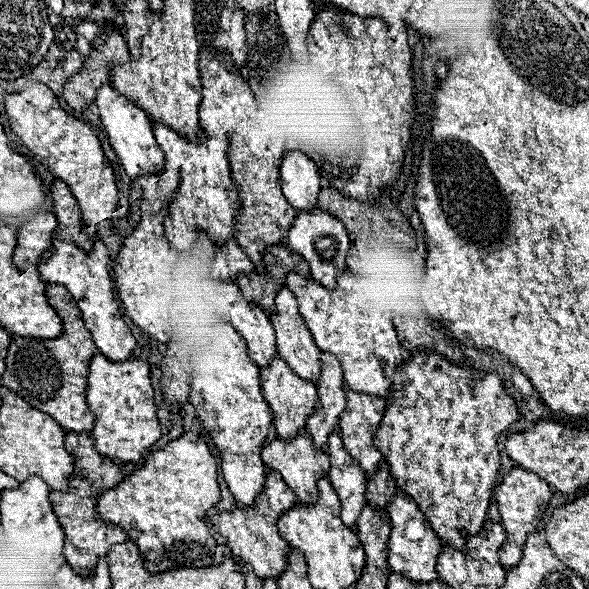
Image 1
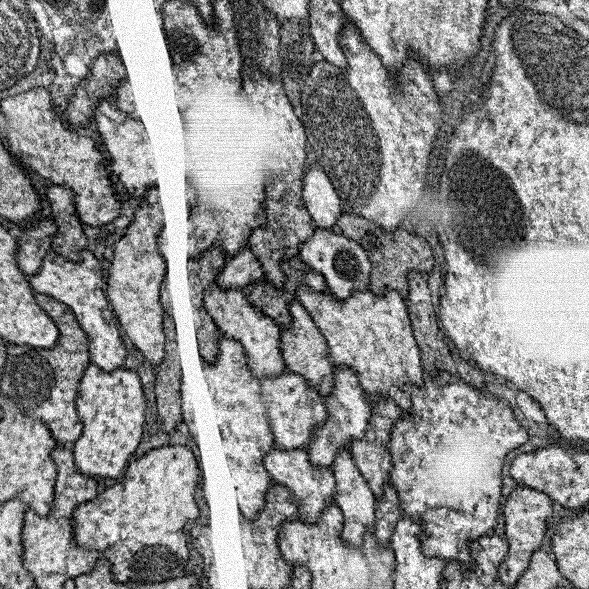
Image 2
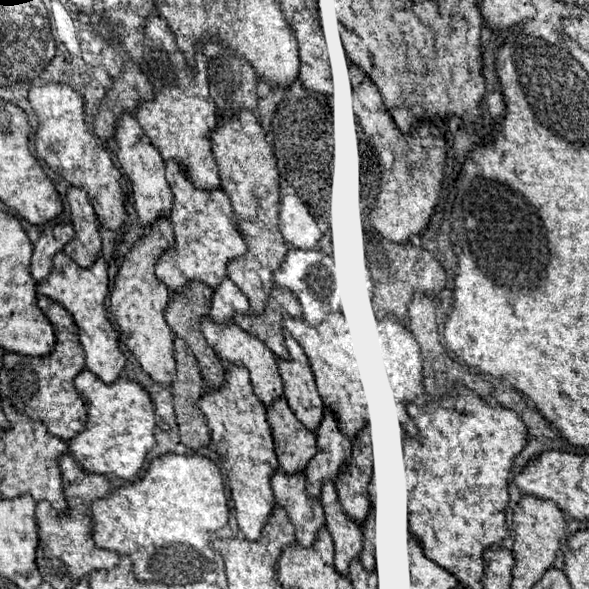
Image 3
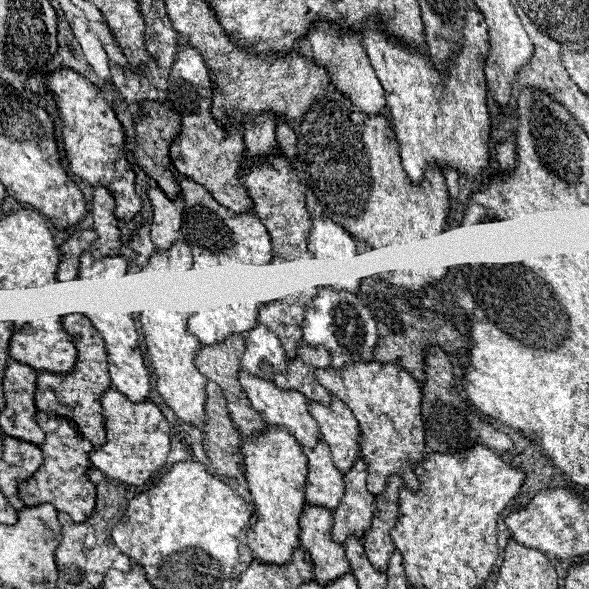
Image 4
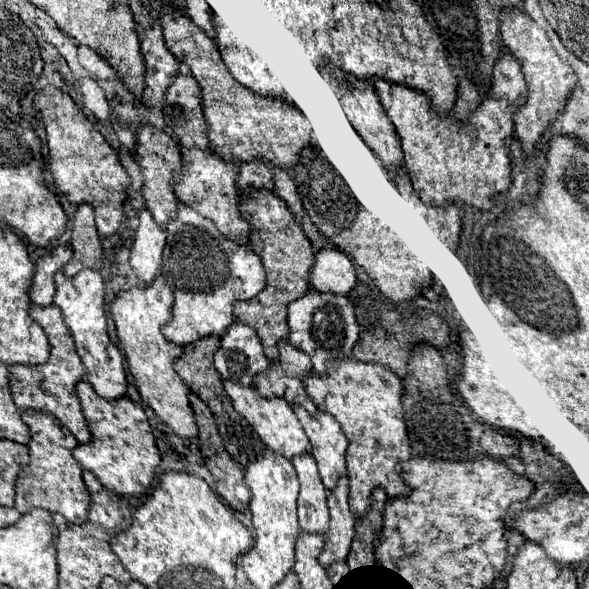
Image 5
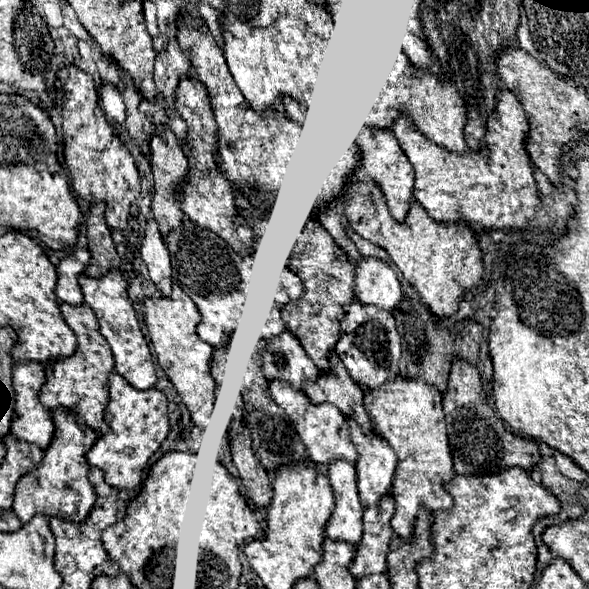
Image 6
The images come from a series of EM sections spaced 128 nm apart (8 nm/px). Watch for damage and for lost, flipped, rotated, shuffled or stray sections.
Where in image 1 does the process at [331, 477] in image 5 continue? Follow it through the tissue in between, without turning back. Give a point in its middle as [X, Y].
[294, 345]

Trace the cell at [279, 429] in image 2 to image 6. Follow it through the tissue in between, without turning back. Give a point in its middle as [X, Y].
[345, 524]

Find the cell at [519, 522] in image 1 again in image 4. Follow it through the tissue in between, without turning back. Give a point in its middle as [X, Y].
[526, 585]

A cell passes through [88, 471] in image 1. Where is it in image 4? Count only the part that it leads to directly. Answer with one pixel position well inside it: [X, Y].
[87, 552]

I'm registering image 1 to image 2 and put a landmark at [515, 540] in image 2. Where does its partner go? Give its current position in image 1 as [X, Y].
[513, 538]

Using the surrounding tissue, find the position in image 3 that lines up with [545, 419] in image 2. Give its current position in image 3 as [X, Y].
[541, 407]

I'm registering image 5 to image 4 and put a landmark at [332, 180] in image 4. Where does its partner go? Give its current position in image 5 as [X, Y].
[322, 202]

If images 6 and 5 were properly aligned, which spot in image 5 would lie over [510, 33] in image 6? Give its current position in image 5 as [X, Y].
[528, 28]

